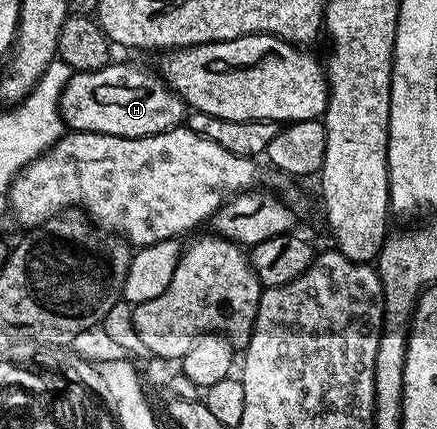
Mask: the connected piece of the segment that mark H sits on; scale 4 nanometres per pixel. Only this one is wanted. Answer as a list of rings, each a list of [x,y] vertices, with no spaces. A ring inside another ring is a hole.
[[[118,62],[109,63],[106,68],[90,73],[75,71],[60,97],[60,115],[65,127],[74,132],[86,131],[132,139],[160,134],[162,131],[172,130],[173,127],[181,125],[186,116],[184,102],[165,85],[162,78],[155,73],[152,74],[132,64],[118,64]]]

